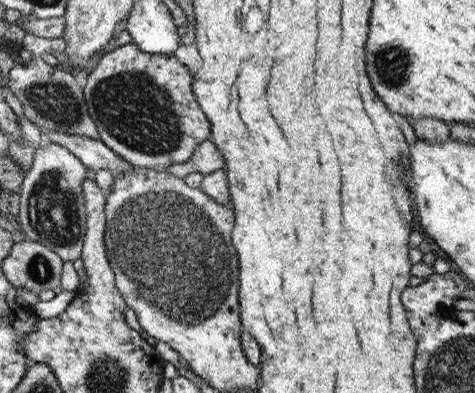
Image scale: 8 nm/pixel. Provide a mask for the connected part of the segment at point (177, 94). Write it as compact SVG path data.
M133 42L116 47L116 49L111 50L109 54L101 55L97 59L95 68L88 72L87 84L85 85L83 92L89 114L91 114L91 119L94 121L97 133L99 134L98 139L100 139L114 154L117 154L122 160L129 162L133 166L161 169L167 168L167 166L185 163L193 157L199 144L202 144L211 137L212 129L210 121L207 119L207 115L201 110L197 99L193 94L193 75L175 58L174 54L163 55L146 53L139 50L139 47Z

